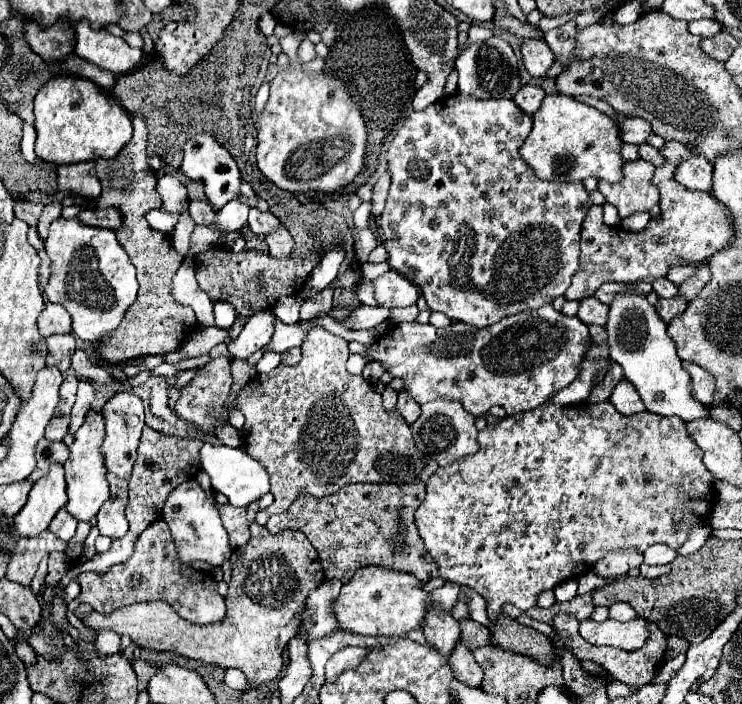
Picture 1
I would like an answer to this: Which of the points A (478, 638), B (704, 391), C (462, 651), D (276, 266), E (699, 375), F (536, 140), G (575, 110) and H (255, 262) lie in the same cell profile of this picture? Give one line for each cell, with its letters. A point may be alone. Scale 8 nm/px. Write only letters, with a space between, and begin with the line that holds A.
A
B E
C
D H
F G

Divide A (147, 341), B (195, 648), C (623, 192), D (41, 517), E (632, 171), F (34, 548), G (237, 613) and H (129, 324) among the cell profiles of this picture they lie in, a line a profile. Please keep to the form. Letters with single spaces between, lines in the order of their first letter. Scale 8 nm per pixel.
A H
B G
C E
D
F

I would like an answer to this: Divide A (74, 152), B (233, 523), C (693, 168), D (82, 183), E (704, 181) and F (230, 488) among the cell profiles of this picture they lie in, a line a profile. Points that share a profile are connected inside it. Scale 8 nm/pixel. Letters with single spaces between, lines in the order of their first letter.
A
B
C E
D
F

